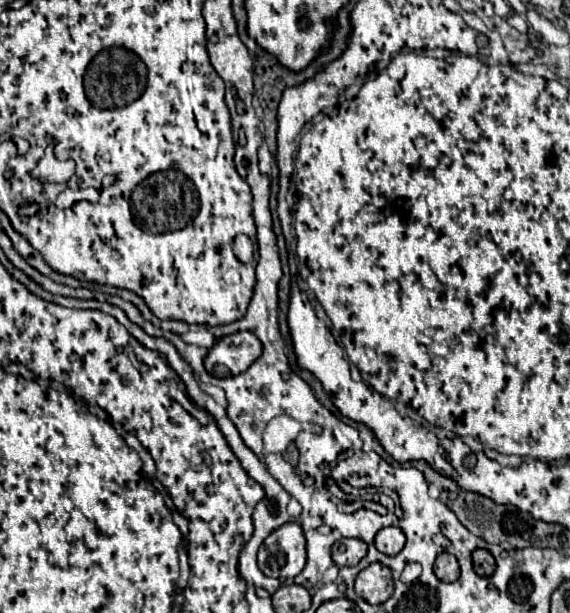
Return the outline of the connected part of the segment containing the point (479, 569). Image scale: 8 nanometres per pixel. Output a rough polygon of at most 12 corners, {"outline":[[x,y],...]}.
{"outline":[[487,550],[473,552],[473,568],[479,576],[495,572],[495,560]]}

